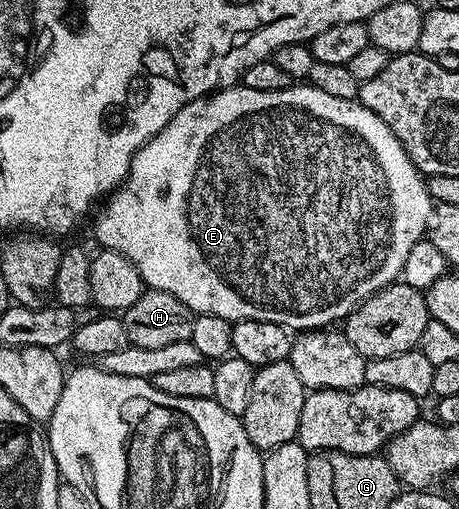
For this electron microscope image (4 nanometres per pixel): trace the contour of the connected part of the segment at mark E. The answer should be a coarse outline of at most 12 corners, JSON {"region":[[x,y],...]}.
{"region":[[308,83],[187,103],[98,246],[194,315],[321,331],[435,208]]}

